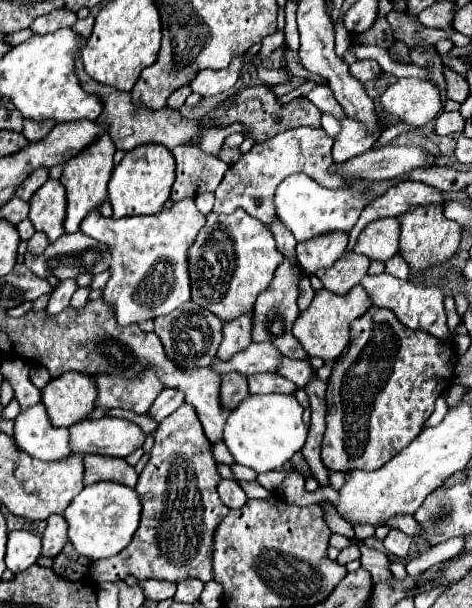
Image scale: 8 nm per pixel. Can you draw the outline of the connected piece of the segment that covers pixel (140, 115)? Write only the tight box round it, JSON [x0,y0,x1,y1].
[76,58,202,152]

